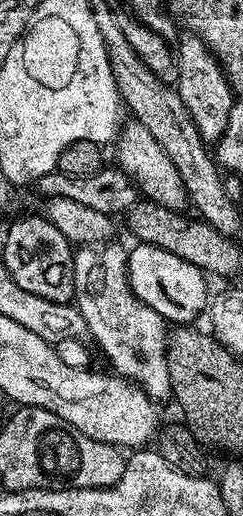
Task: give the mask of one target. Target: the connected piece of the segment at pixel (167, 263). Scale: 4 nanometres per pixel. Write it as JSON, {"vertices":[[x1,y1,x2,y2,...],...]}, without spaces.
{"vertices":[[134,245,127,261,127,281,135,297,173,324,189,324,211,301,207,275,195,264,158,246]]}

